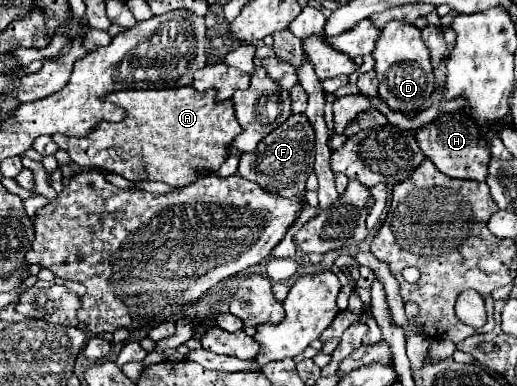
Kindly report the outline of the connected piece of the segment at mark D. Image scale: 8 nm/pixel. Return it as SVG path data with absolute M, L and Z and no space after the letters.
M391 21L383 27L383 33L373 51L375 71L379 79L379 97L387 103L387 107L395 113L421 113L425 111L435 95L435 77L431 67L429 49L421 39L421 29L411 23Z

